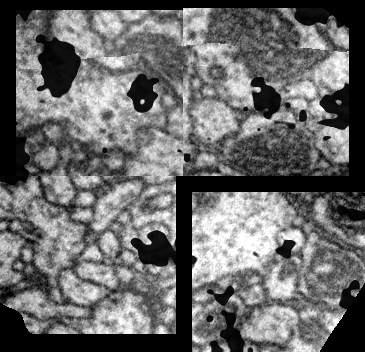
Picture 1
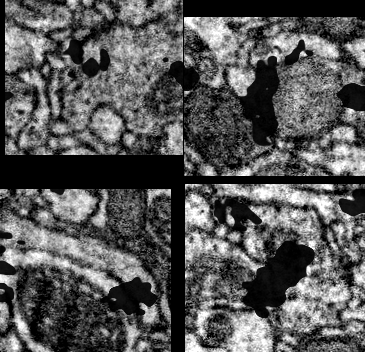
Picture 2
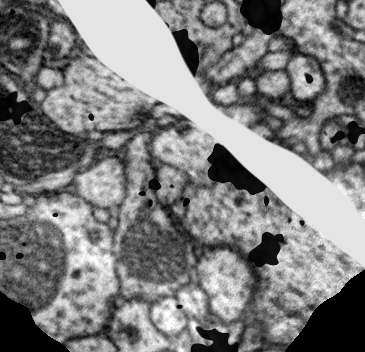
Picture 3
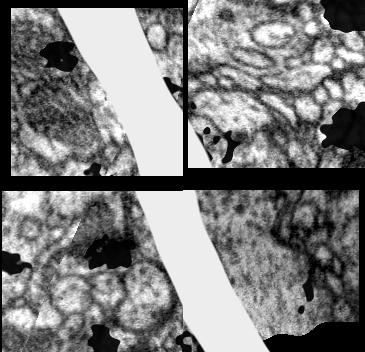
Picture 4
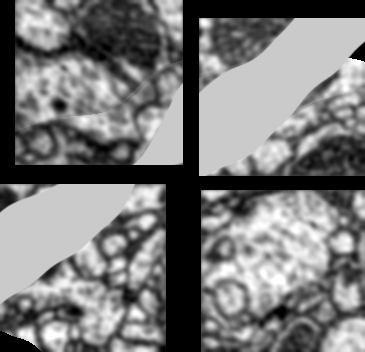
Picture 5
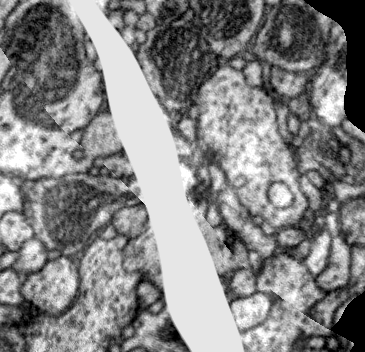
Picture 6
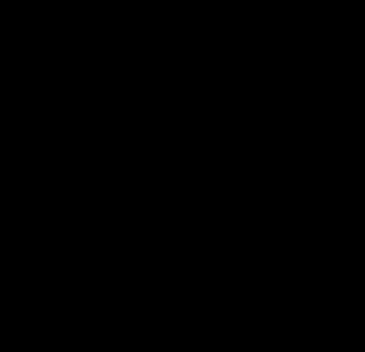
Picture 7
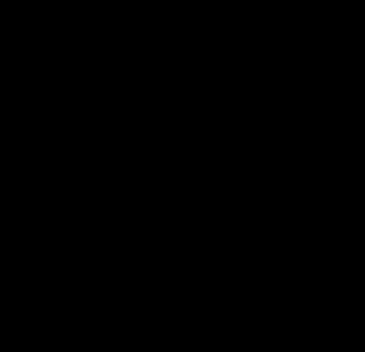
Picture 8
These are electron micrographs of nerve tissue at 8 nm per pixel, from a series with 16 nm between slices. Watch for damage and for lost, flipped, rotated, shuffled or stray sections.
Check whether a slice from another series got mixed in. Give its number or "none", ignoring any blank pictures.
2

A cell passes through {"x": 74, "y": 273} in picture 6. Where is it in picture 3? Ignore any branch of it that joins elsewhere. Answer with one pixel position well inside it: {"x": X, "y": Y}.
{"x": 227, "y": 276}

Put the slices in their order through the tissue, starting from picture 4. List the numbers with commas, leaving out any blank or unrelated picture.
4, 1, 5, 3, 6

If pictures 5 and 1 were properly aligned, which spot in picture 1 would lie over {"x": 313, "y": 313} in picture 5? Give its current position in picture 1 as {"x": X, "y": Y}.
{"x": 244, "y": 293}

